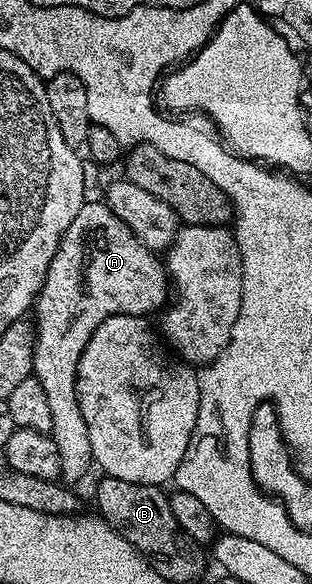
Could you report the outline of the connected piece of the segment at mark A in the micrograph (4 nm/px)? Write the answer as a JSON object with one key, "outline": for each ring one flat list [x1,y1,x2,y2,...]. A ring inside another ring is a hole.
{"outline":[[87,202,82,205,80,214,72,218,72,226,62,236,60,246,48,266,48,274,44,278,42,293,35,300,32,309,32,323,34,325,34,370,32,375,38,379,40,386,44,386,44,394,48,394,48,406,52,410,52,430,49,435,54,437,56,450,60,454,62,463,61,479,82,480,86,471,94,464,92,441,88,439,88,426,84,426,84,414,80,414,80,404,76,398,76,374,80,354,92,338,96,326,113,316,145,316,150,312,157,313,165,309,168,297,172,292,172,285,167,277,161,259,158,260,153,251,145,248,141,242,112,214,112,210,105,202]]}

